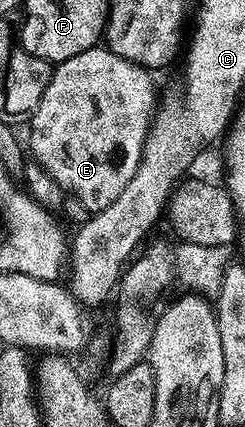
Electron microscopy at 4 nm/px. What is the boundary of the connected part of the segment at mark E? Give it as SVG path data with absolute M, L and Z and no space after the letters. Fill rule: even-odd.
M105 46L89 48L84 54L76 54L76 58L68 58L63 64L57 65L50 73L50 81L44 90L44 98L40 98L40 106L36 106L33 116L28 121L30 128L30 144L28 140L28 152L34 160L51 176L53 183L61 188L63 193L78 196L78 200L87 208L87 213L93 214L112 206L116 198L120 198L120 190L132 182L132 174L136 174L136 166L142 157L142 147L146 141L146 131L150 128L151 117L156 107L156 92L154 96L154 84L150 81L151 73L142 65L136 64L124 57L117 56Z

